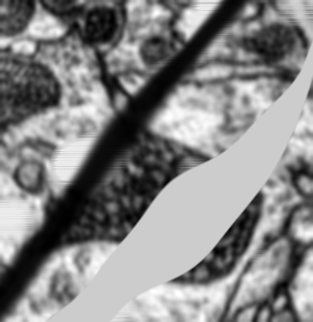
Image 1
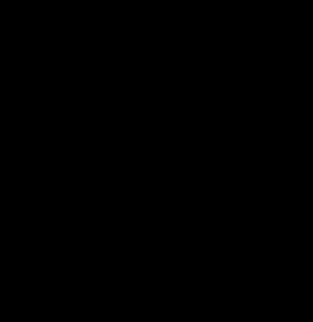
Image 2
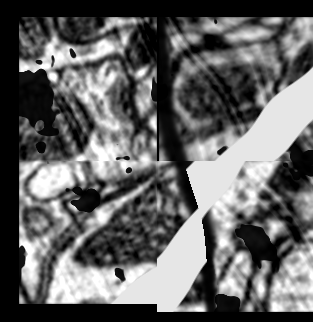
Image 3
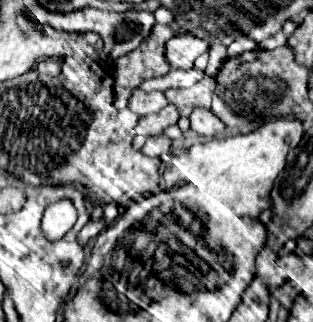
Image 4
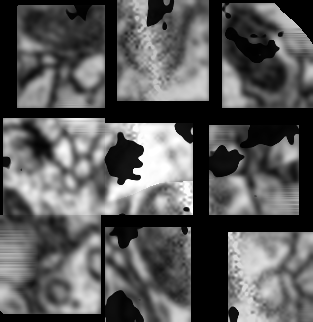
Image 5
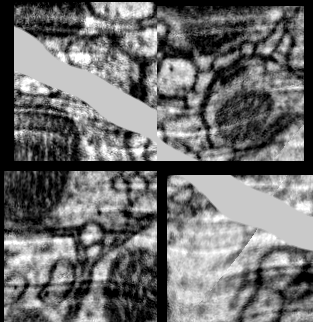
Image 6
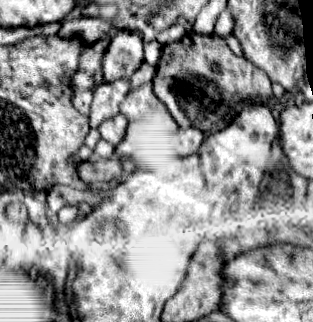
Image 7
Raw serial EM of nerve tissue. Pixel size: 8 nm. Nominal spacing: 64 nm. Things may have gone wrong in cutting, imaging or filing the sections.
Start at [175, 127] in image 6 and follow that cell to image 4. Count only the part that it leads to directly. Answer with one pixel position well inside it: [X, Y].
[186, 99]

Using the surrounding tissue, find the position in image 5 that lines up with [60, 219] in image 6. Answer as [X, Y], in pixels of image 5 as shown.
[82, 224]

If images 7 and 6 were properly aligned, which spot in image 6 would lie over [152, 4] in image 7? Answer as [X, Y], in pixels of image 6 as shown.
[208, 25]

